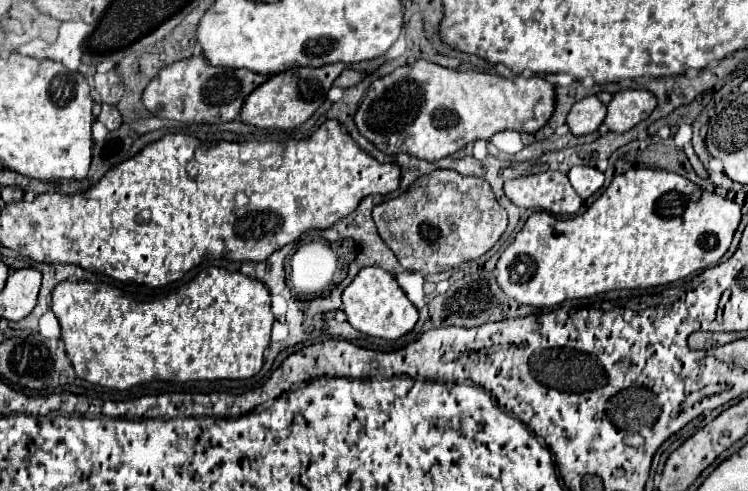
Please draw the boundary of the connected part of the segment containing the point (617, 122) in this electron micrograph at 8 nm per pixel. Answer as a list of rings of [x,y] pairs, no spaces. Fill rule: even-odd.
[[[647,90],[617,92],[613,94],[613,100],[607,104],[607,116],[603,122],[611,132],[623,134],[637,126],[641,120],[645,120],[653,112],[655,104],[655,96]]]

